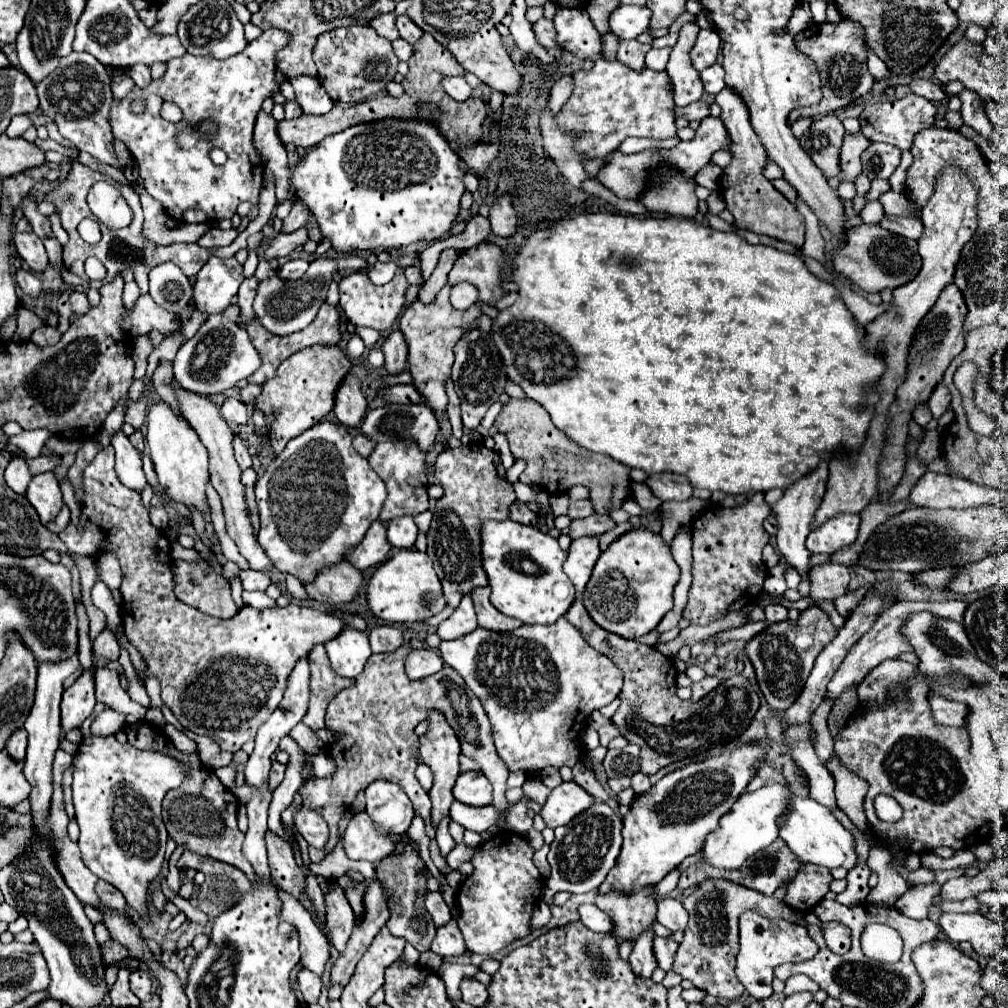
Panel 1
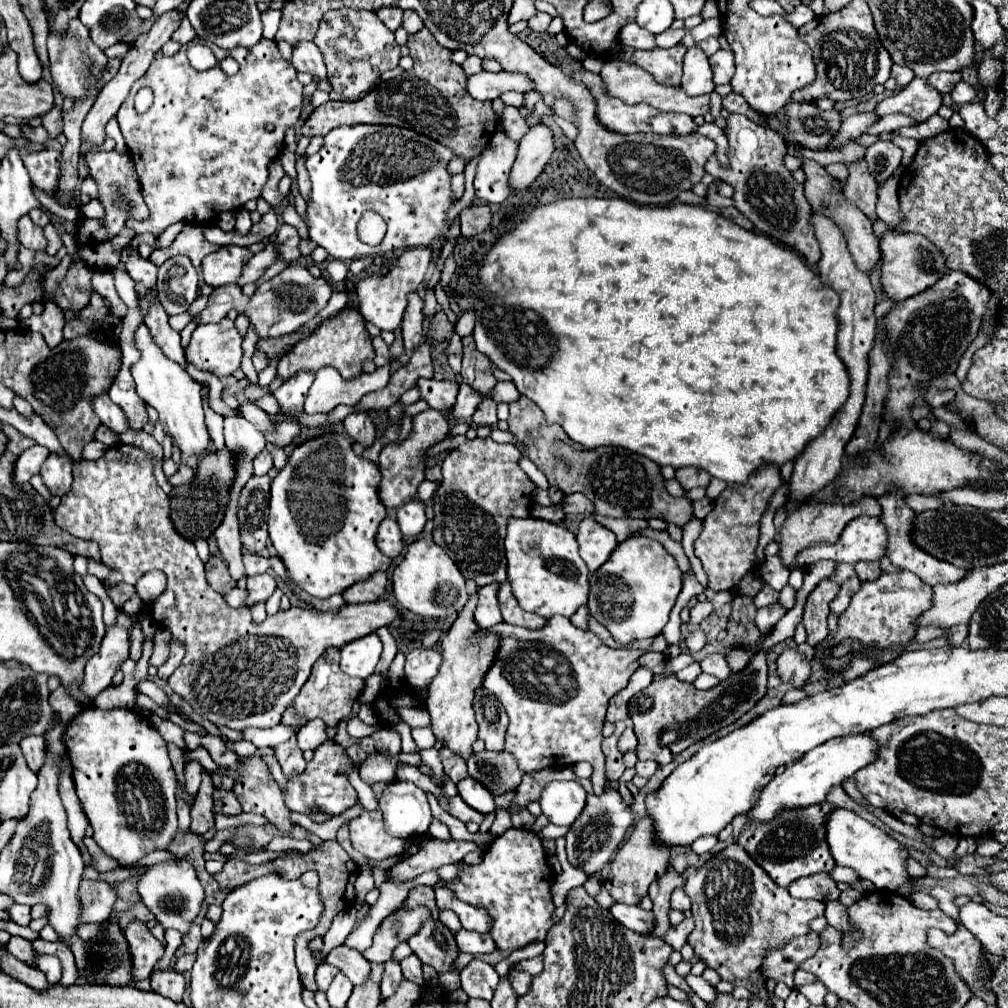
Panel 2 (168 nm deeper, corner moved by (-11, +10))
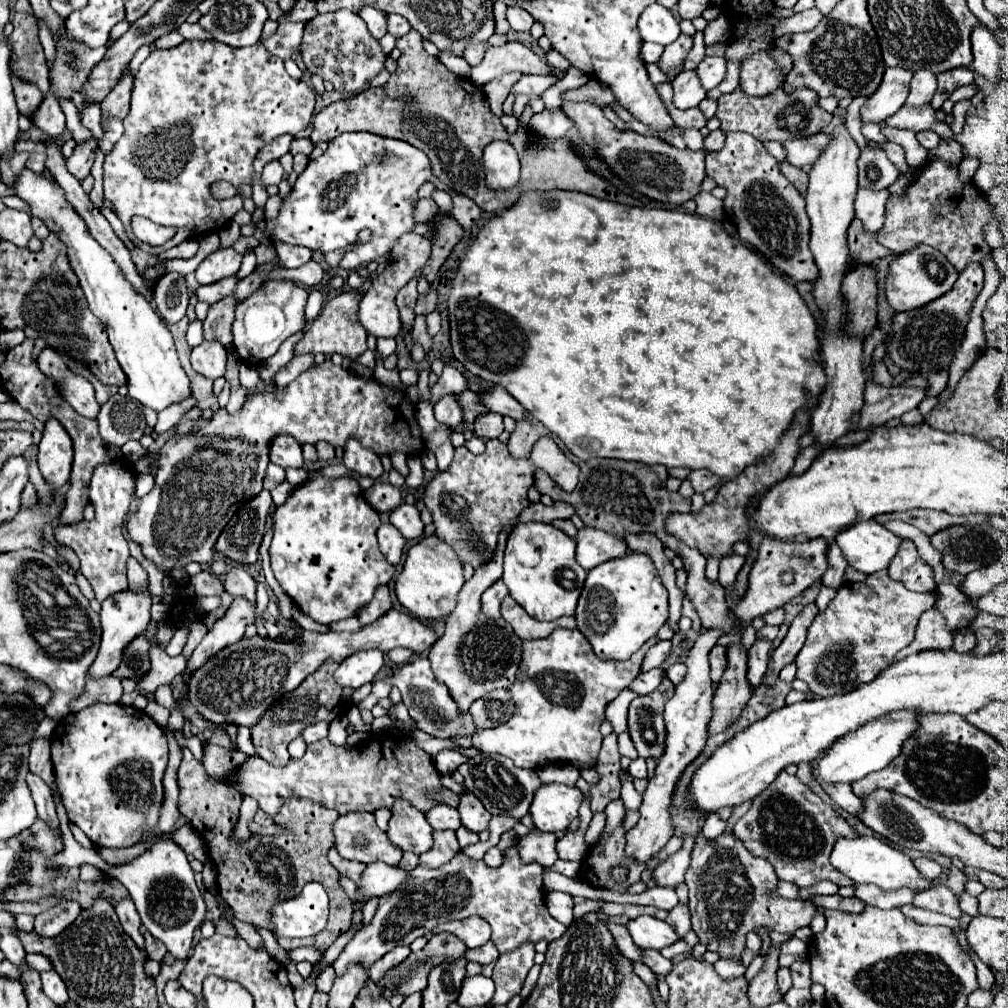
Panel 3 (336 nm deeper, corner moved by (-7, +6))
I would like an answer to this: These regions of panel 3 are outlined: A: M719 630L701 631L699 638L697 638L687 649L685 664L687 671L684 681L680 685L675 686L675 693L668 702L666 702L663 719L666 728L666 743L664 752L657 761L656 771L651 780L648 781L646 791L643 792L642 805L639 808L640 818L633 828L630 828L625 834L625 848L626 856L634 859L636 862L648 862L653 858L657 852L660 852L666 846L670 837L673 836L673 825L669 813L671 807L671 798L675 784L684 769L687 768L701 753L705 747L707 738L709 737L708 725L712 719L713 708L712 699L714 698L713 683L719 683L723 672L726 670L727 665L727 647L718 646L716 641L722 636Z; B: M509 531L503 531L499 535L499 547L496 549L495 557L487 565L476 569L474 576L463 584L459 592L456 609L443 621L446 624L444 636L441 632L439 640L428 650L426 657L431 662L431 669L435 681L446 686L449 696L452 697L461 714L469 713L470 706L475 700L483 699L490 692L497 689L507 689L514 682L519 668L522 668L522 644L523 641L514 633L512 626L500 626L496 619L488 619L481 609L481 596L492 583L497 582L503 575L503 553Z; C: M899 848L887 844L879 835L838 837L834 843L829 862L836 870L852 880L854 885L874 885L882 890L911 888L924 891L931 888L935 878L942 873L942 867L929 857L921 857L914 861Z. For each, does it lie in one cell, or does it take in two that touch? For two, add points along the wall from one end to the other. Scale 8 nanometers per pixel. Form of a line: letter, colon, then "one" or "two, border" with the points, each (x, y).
A: two, border (716, 645), (708, 652), (708, 674), (712, 683)
B: one
C: two, border (913, 861), (913, 865), (923, 877), (932, 879)

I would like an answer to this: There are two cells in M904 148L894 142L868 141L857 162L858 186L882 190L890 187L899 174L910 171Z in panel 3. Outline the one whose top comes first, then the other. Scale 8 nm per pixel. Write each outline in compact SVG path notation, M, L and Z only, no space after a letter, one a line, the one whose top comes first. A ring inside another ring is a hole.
M873 140L868 141L869 147L874 149L882 149L885 151L887 157L889 158L890 162L896 166L898 172L901 174L905 174L910 171L910 165L906 162L906 152L904 152L904 148L899 146L899 144L895 144L894 142L886 141L877 143Z
M865 146L857 162L858 186L872 190L890 187L901 173L888 159L884 150Z

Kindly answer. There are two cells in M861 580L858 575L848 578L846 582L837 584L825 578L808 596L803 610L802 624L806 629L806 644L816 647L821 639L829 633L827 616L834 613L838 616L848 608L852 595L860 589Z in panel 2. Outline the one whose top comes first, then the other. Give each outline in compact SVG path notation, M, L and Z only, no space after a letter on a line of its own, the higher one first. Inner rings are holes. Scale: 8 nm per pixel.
M854 575L852 578L848 578L846 582L842 582L836 593L836 597L833 598L832 602L830 602L830 613L834 613L835 616L844 613L844 610L846 610L850 604L852 595L860 589L860 586L861 580L858 579L858 575Z
M825 578L808 596L803 610L802 624L806 629L806 644L816 647L821 639L826 639L829 633L827 616L829 605L840 588L840 584Z

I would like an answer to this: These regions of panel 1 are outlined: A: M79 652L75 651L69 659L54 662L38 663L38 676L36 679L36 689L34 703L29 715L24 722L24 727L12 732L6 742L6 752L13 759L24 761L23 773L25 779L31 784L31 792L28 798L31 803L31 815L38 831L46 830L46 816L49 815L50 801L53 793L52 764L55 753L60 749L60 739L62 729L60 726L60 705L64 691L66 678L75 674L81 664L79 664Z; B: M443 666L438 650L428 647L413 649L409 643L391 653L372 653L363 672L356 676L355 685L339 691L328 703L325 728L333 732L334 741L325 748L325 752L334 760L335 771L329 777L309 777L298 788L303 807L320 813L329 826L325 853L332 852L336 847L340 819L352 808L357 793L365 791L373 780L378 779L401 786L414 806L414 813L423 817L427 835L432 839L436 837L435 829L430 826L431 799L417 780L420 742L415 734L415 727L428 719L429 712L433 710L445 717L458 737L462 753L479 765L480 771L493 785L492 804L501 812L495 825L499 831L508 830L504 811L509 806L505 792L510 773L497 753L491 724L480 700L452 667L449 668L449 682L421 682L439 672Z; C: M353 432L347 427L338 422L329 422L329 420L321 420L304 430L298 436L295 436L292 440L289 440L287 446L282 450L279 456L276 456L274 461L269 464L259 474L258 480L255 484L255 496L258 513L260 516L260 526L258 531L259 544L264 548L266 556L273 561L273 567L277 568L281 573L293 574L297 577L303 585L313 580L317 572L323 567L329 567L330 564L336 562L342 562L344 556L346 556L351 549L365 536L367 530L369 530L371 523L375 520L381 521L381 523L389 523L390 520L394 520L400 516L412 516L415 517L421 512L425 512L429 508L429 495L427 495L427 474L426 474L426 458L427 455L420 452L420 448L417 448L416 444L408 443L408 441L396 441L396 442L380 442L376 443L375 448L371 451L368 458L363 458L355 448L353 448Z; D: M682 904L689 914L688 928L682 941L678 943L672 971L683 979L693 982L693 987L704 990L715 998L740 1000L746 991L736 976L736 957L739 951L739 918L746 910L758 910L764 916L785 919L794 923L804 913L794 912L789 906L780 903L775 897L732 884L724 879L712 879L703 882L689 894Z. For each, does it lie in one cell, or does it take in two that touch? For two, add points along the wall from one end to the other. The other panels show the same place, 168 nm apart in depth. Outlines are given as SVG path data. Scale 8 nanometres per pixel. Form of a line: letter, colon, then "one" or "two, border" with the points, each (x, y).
A: two, border (24, 727), (27, 732), (24, 760)
B: two, border (413, 649), (404, 659), (404, 672), (410, 678), (421, 679)
C: two, border (368, 458), (368, 464), (384, 483), (387, 492), (378, 518)
D: one

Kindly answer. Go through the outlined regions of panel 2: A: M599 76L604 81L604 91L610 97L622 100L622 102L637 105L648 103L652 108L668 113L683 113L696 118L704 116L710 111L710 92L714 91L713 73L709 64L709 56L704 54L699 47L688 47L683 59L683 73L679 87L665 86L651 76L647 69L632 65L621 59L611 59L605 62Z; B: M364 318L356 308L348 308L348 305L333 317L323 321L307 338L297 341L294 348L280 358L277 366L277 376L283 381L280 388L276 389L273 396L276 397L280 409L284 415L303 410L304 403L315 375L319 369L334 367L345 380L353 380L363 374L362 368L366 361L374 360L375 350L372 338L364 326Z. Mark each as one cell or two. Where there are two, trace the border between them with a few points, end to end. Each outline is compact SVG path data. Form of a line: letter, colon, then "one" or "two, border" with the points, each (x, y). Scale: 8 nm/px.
A: two, border (679, 87), (690, 96), (708, 95)
B: two, border (313, 374), (308, 369), (300, 369), (283, 380)

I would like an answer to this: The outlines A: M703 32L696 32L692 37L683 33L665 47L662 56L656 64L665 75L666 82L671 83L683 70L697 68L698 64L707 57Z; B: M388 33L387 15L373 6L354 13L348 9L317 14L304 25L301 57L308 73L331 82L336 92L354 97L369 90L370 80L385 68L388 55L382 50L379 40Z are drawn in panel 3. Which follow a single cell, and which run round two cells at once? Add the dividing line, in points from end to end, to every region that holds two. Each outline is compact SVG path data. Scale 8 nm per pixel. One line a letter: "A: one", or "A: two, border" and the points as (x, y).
A: two, border (693, 38), (691, 47), (683, 59), (683, 69)
B: two, border (357, 12), (365, 23), (367, 30), (378, 40)

